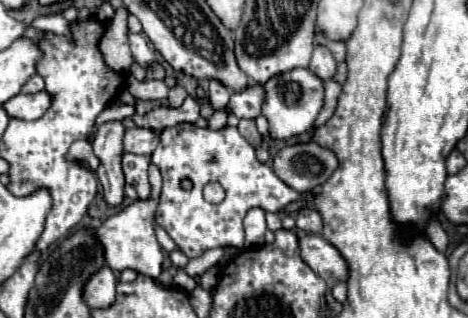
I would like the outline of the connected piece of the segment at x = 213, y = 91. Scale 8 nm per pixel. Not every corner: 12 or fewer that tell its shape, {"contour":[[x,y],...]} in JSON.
{"contour":[[221,81],[209,83],[207,95],[215,109],[225,109],[231,89]]}

